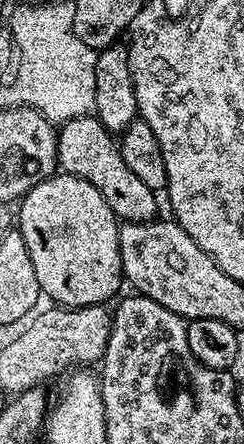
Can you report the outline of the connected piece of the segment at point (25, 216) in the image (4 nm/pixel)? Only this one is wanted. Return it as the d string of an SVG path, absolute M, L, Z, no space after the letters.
M56 172L41 184L33 187L29 193L24 194L18 206L17 228L21 232L21 236L25 236L25 248L29 248L29 257L33 259L33 269L37 271L37 284L39 285L40 291L42 291L46 297L48 294L48 296L55 301L52 303L58 304L63 308L101 306L110 303L110 298L118 292L119 285L124 285L125 279L123 277L123 265L121 264L121 248L119 247L119 228L121 223L109 208L109 204L105 204L105 196L101 196L101 192L97 192L97 188L93 188L93 184L89 184L89 180L81 180L72 174Z

